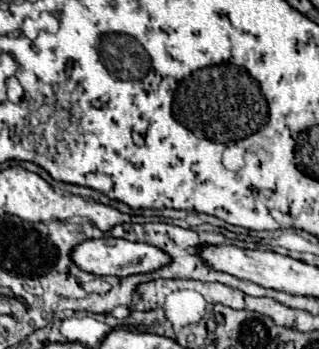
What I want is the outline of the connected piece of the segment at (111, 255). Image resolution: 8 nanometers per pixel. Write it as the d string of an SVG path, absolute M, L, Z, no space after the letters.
M103 237L103 239L89 239L81 245L75 247L73 251L73 261L95 275L117 275L117 277L127 277L127 275L137 275L137 273L153 273L165 265L171 263L171 255L161 251L159 247L153 247L149 243L131 243L125 239L115 239L115 237Z

